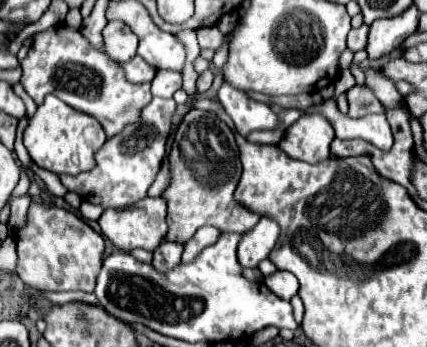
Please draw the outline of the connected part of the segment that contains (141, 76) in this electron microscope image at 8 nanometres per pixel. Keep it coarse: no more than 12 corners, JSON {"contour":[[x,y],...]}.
{"contour":[[139,55],[125,63],[125,77],[133,83],[153,81],[155,71]]}

